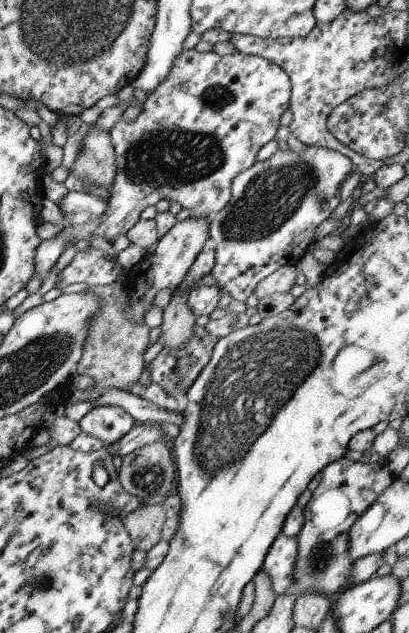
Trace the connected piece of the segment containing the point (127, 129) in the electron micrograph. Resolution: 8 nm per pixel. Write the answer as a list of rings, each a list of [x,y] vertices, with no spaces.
[[[186,50],[173,61],[165,81],[147,95],[141,112],[133,121],[120,121],[108,132],[114,150],[114,181],[109,187],[107,208],[99,220],[89,224],[66,227],[49,240],[41,240],[34,256],[34,275],[42,280],[61,255],[65,243],[80,239],[89,240],[91,235],[99,235],[109,241],[124,235],[138,220],[143,209],[154,206],[165,199],[179,203],[190,211],[190,217],[209,217],[219,211],[229,201],[230,185],[240,171],[255,164],[257,151],[275,139],[281,113],[288,108],[290,81],[287,74],[270,61],[259,56],[233,53],[224,56],[213,52]]]

